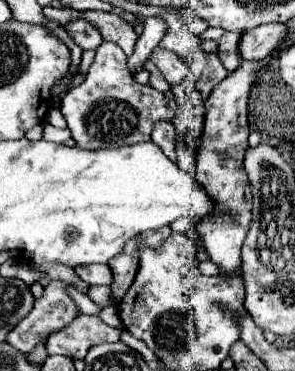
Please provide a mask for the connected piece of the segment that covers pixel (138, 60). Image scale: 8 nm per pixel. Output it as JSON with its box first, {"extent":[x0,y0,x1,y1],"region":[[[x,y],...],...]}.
{"extent":[127,18,165,72],"region":[[[147,18],[143,22],[143,34],[135,42],[133,54],[127,58],[129,60],[129,70],[133,70],[133,72],[143,70],[143,64],[147,62],[151,50],[155,46],[159,46],[163,34],[165,34],[165,22],[163,20],[159,20],[159,18]]]}

